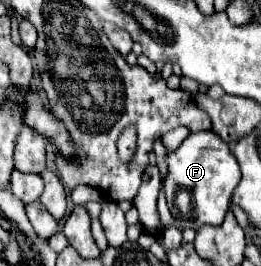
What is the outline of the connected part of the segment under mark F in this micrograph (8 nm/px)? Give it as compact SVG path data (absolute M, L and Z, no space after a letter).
M213 131L191 133L175 153L167 153L169 177L165 181L167 205L181 229L197 229L199 225L221 225L229 211L233 189L241 179L237 159L227 143Z

